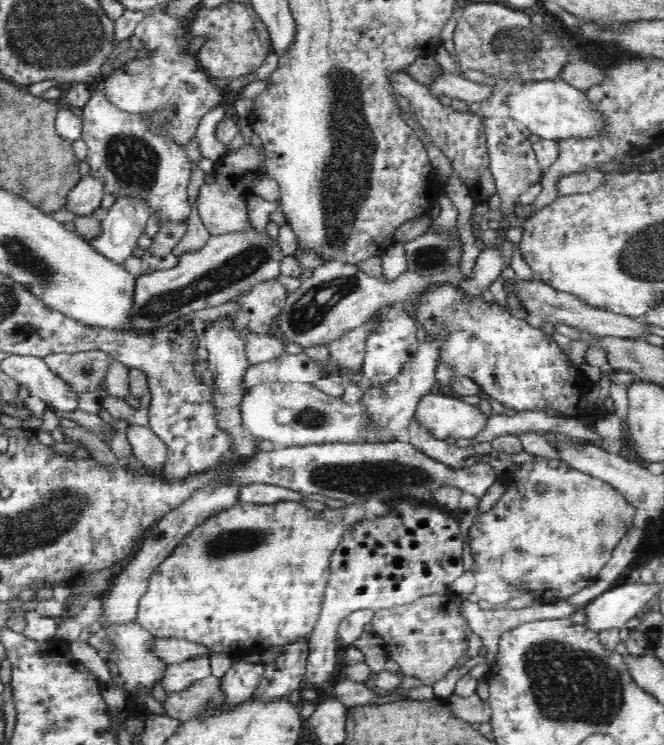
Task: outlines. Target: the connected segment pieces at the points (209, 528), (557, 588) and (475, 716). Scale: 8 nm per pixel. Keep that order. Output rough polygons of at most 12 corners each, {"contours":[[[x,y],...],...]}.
{"contours":[[[240,502],[155,566],[136,621],[242,658],[309,640],[377,516]],[[533,456],[469,528],[478,570],[567,600],[634,514],[614,487]],[[477,692],[443,700],[466,723],[490,723],[491,709]]]}

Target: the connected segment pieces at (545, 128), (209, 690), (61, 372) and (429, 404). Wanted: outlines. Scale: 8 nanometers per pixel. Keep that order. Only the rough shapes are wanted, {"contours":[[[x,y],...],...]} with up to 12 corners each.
{"contours":[[[564,79],[522,83],[509,116],[546,140],[608,138],[588,93]],[[213,675],[167,696],[168,717],[181,722],[222,716],[229,702]],[[61,352],[43,359],[79,395],[104,385],[110,355]],[[434,391],[415,417],[440,440],[472,440],[489,418]]]}

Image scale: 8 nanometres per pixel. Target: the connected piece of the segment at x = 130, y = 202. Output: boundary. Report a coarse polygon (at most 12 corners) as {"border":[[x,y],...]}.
{"border":[[118,197],[90,242],[123,266],[145,232],[148,203]]}

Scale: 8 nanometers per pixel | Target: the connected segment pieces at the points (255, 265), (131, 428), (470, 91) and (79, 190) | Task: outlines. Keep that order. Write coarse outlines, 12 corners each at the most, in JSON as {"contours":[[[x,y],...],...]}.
{"contours":[[[250,220],[136,279],[134,326],[162,329],[278,278]],[[149,426],[126,435],[147,473],[159,474],[166,447]],[[445,70],[429,87],[438,97],[482,102],[494,93]],[[86,175],[70,192],[66,210],[88,216],[102,207],[105,178]]]}

